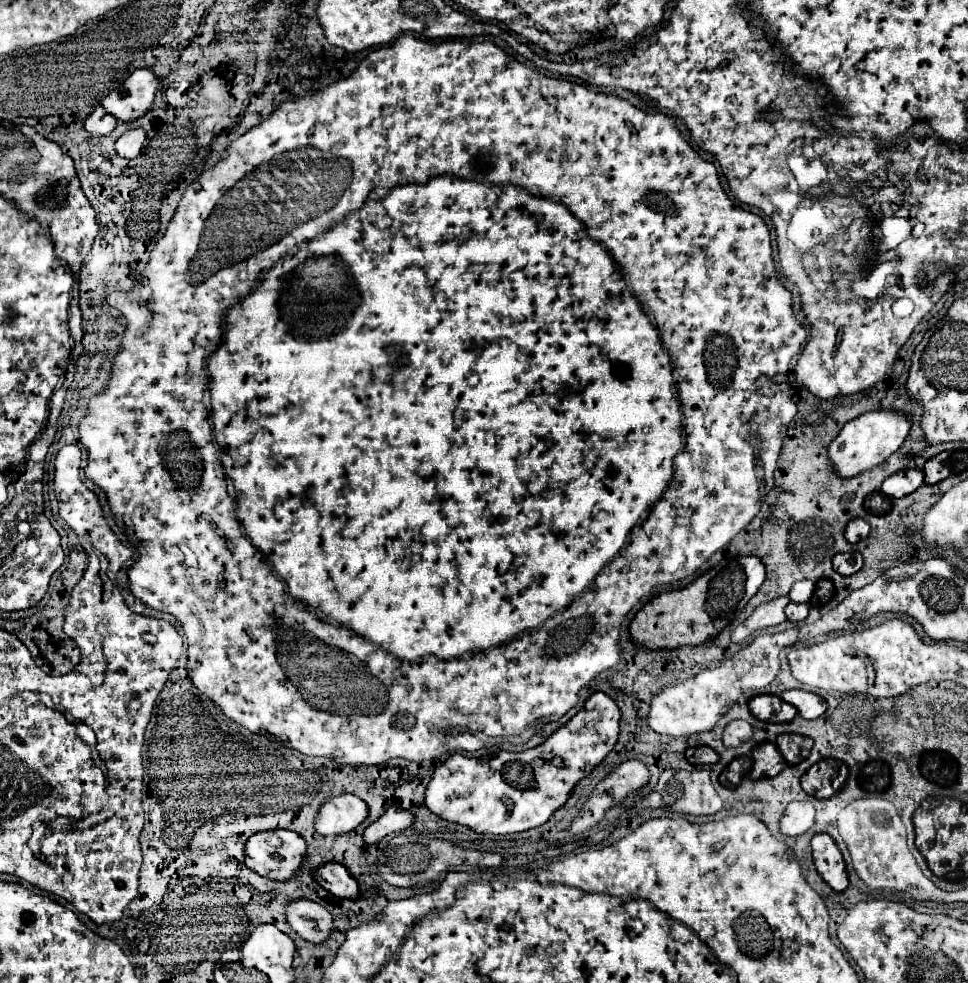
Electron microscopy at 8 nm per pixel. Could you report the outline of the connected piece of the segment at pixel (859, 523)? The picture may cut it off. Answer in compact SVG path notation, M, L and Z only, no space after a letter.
M851 520L845 528L845 538L849 544L857 544L869 536L869 524L865 520Z

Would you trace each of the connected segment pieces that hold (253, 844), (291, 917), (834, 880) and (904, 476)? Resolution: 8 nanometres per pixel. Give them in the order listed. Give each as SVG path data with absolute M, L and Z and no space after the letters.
M267 830L247 840L245 862L269 880L291 880L305 862L307 842L291 830Z
M293 900L287 906L287 922L291 928L313 944L323 944L333 932L333 916L327 908L311 900Z
M815 834L811 840L811 848L813 848L813 862L821 878L835 892L847 890L849 886L847 870L845 870L845 862L837 844L827 834Z
M905 470L899 474L893 474L883 482L883 494L889 498L905 498L911 492L915 492L923 484L923 472L921 470Z

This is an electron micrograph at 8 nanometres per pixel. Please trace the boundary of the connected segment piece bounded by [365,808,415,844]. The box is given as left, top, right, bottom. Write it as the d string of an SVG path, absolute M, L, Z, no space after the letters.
M389 808L377 822L367 826L365 830L365 842L367 844L377 844L391 832L401 832L405 828L411 828L415 822L413 812L401 810L401 808Z

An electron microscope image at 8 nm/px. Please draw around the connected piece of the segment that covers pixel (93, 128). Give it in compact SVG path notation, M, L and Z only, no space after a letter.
M97 106L93 114L85 120L85 130L93 136L107 136L117 128L117 124L119 120L113 114L109 114L103 106Z

